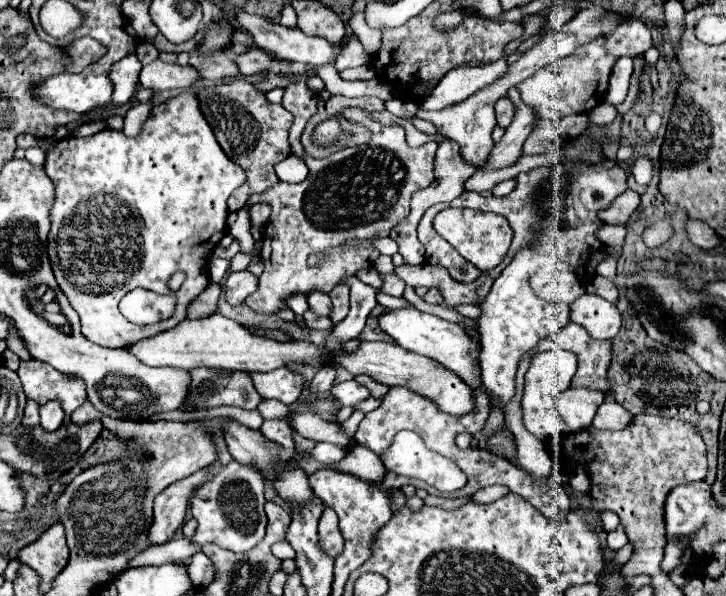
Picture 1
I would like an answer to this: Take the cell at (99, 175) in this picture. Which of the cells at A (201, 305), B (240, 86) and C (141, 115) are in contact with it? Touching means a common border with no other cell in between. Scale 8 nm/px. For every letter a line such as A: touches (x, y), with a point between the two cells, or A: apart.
A: touches (194, 298)
B: touches (221, 148)
C: touches (142, 126)

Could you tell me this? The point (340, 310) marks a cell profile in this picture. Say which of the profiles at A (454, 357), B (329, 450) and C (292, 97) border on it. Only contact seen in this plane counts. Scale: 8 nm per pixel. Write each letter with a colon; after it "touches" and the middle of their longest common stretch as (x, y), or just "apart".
A: apart
B: apart
C: touches (334, 286)

